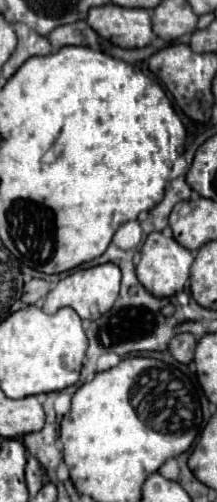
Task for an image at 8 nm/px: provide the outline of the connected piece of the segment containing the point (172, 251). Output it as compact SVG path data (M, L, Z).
M151 232L141 248L141 262L137 264L137 278L155 298L173 296L184 289L189 280L189 268L193 264L193 254L183 248L173 238L165 238L161 232Z

